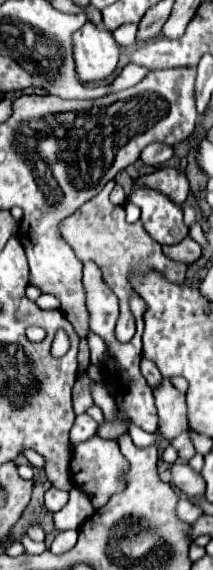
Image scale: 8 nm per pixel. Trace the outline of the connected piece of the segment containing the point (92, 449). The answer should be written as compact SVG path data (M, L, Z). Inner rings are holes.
M93 437L93 439L87 439L87 441L73 445L69 473L71 473L73 487L81 489L89 497L89 501L95 509L103 507L115 493L119 493L119 489L123 489L123 473L127 473L125 459L121 457L117 439Z

